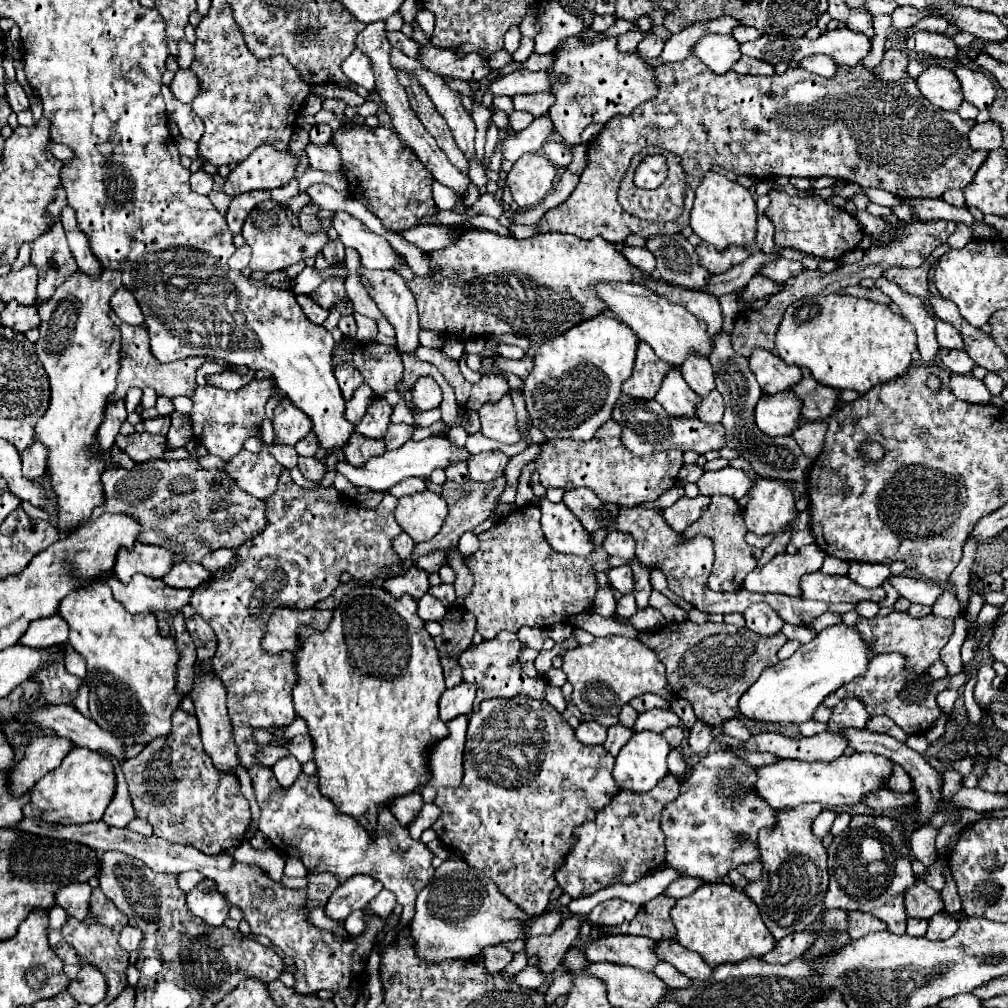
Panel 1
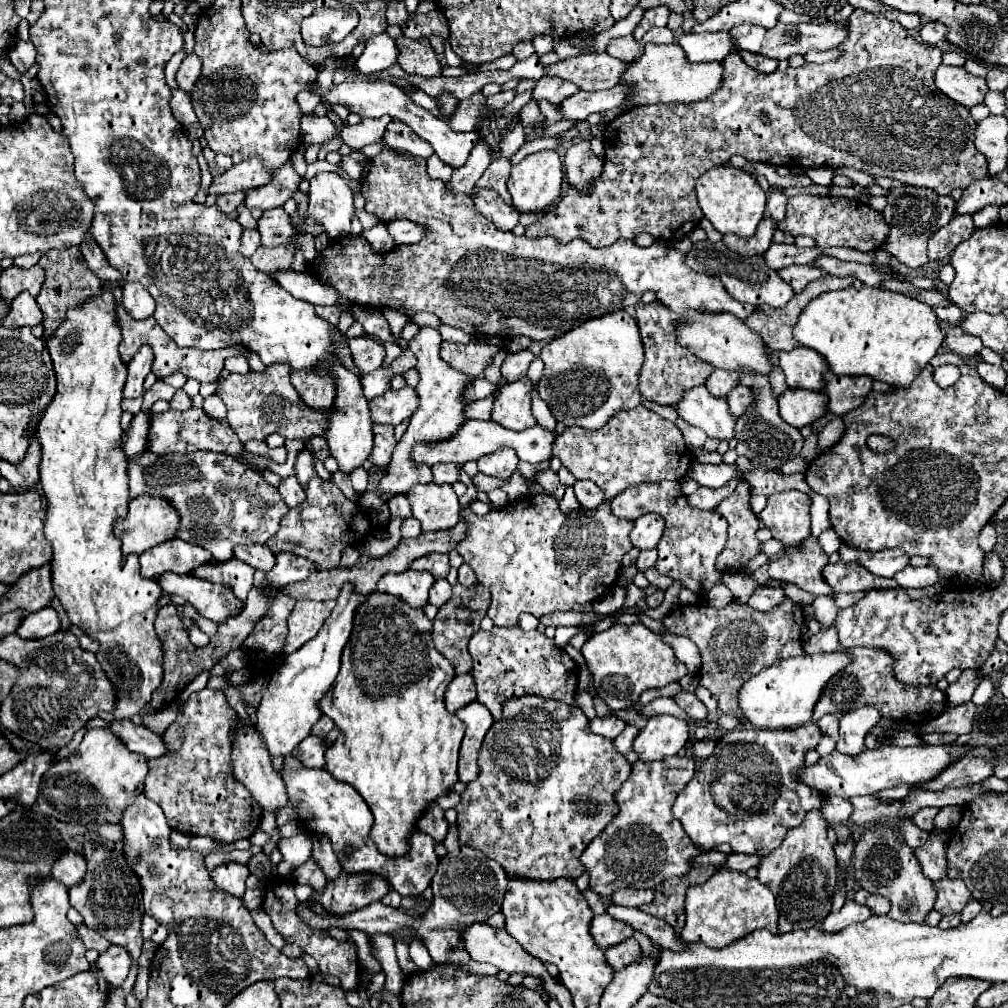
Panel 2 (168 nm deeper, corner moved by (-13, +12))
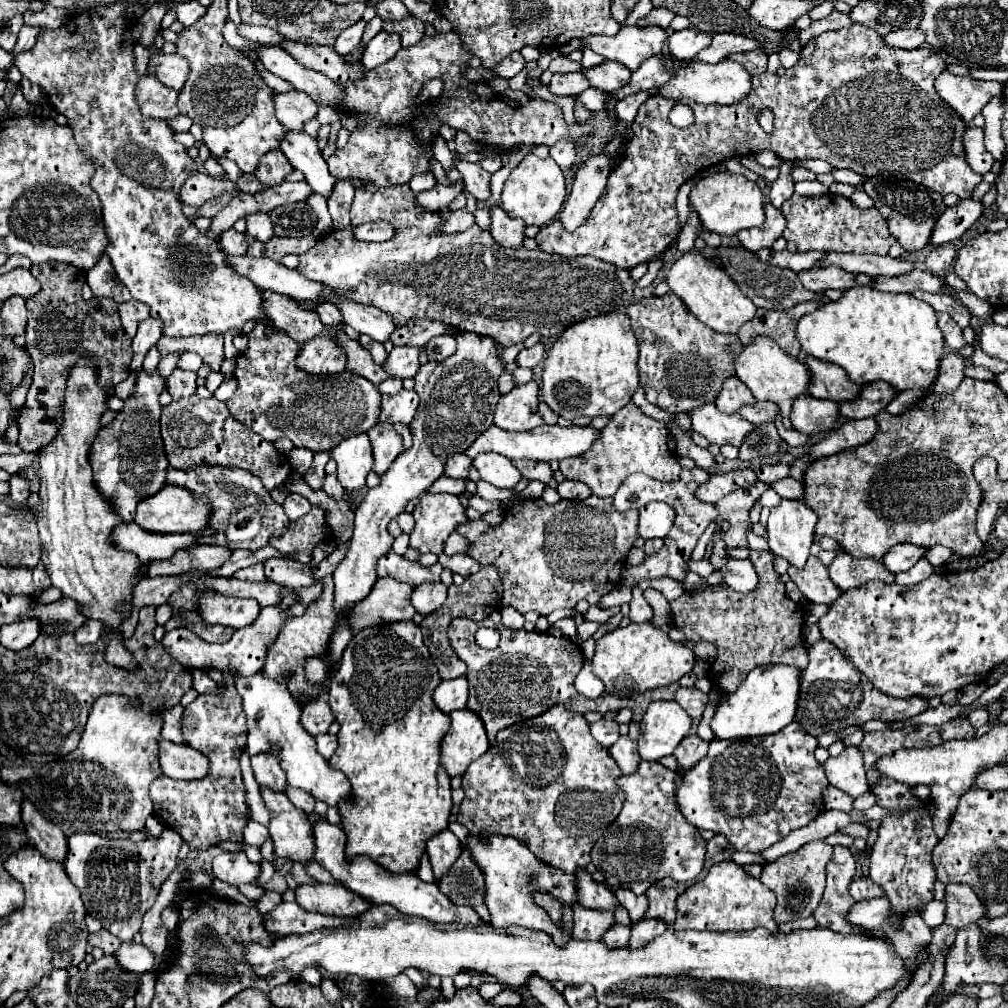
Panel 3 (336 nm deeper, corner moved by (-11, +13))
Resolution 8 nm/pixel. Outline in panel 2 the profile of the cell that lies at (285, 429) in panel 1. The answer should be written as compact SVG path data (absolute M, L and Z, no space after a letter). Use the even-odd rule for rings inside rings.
M291 372L291 384L305 406L327 412L333 404L333 384L325 372Z

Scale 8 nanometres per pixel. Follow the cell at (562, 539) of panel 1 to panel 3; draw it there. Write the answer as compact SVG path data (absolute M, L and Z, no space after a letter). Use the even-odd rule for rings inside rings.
M513 459L513 465L521 471L521 475L525 479L537 479L543 481L549 487L557 487L555 479L553 479L553 471L549 467L549 463L541 463L541 461L527 461L527 459Z

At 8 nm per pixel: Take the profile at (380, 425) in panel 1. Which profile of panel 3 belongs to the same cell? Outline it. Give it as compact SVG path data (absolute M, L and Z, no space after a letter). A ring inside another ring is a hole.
M401 389L397 395L383 395L379 419L387 423L409 425L413 421L417 405L419 405L419 397L415 395L415 391Z

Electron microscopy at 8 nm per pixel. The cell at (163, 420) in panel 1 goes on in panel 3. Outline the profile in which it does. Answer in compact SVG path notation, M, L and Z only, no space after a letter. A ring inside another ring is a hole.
M173 369L171 377L167 379L167 391L171 393L173 399L193 395L197 391L197 373L195 371L183 371L183 369Z

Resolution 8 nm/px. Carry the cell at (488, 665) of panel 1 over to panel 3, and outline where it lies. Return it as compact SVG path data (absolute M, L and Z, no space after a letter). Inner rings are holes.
M459 617L459 619L451 621L447 635L449 635L455 655L463 663L467 663L465 677L469 681L469 701L467 701L465 709L479 715L479 719L485 725L491 747L495 745L497 731L511 727L513 723L543 715L553 705L565 705L567 709L575 709L579 713L587 713L587 711L607 713L607 711L619 711L619 709L627 707L633 711L633 721L639 723L639 719L643 717L643 713L651 701L673 699L675 691L681 687L679 683L673 683L671 687L647 691L637 697L637 703L633 699L623 699L623 697L605 693L605 699L603 699L605 709L603 709L601 707L603 703L579 695L579 691L573 685L577 673L581 671L581 667L585 663L585 657L581 653L581 647L575 645L569 637L565 637L565 635L553 637L551 633L541 633L541 631L529 633L525 629L511 631L505 627L499 627L501 641L495 649L487 651L475 643L475 631L477 631L475 621L471 621L467 617Z

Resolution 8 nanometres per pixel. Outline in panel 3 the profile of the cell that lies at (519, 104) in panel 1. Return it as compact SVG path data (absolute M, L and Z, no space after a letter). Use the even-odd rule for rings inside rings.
M581 71L579 73L555 73L553 79L551 79L551 83L549 83L551 93L561 95L561 97L579 95L579 93L583 93L589 87L591 85L589 85L587 77Z

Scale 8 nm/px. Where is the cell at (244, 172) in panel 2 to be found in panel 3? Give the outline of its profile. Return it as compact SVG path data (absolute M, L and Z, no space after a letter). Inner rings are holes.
M195 173L183 183L179 191L179 201L185 205L201 207L207 199L217 197L219 193L225 193L225 191L233 191L233 189L235 185L229 179L223 179L223 177L217 179L207 173Z

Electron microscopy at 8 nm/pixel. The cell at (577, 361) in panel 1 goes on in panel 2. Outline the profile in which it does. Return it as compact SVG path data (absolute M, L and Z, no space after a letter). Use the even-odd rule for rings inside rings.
M625 310L587 320L561 338L551 340L539 356L545 362L539 396L555 420L565 426L581 426L593 432L617 412L631 410L641 402L637 376L643 366L643 342L637 320Z

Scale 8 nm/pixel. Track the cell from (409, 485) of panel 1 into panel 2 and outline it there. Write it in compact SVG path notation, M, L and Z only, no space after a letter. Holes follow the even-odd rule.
M435 464L431 470L433 470L433 482L435 484L453 484L453 482L457 482L459 464Z

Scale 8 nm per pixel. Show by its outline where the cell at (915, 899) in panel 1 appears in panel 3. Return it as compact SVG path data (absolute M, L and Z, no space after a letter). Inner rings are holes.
M947 885L947 915L945 925L951 925L953 929L967 929L973 923L979 923L987 917L987 909L983 901L973 893L971 887L963 885Z

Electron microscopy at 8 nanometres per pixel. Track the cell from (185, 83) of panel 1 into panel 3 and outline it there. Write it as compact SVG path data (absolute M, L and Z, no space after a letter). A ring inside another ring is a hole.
M153 53L147 69L155 73L155 77L175 91L179 91L187 81L187 59L179 59L179 55L165 55L165 53Z

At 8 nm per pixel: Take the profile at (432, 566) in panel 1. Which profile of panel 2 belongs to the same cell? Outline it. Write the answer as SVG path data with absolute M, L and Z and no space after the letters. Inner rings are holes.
M433 554L433 556L425 556L425 558L413 560L413 564L409 568L411 570L429 570L429 572L433 572L435 578L445 578L447 576L447 572L449 572L447 554Z

